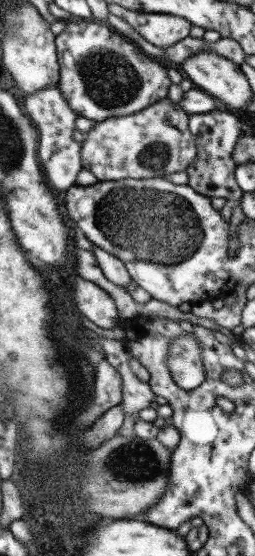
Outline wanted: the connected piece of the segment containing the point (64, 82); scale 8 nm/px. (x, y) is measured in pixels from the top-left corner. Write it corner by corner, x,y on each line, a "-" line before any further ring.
72,18
65,20
64,23
64,30
55,36
53,41
58,59
57,87
66,104
77,116
84,116
97,123
112,117
134,114
149,104
167,98
166,90
171,84
166,75
168,64
145,55
137,45
116,33
106,23

